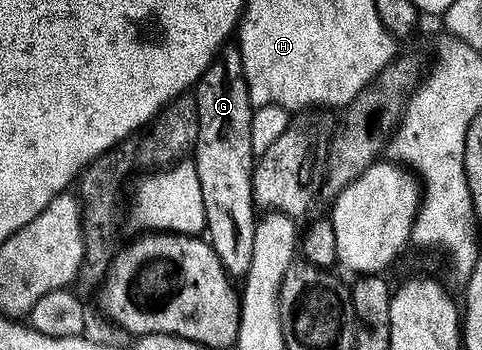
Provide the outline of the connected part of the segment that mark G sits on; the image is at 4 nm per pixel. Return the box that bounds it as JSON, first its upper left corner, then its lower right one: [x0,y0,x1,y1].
[192,45,257,278]

